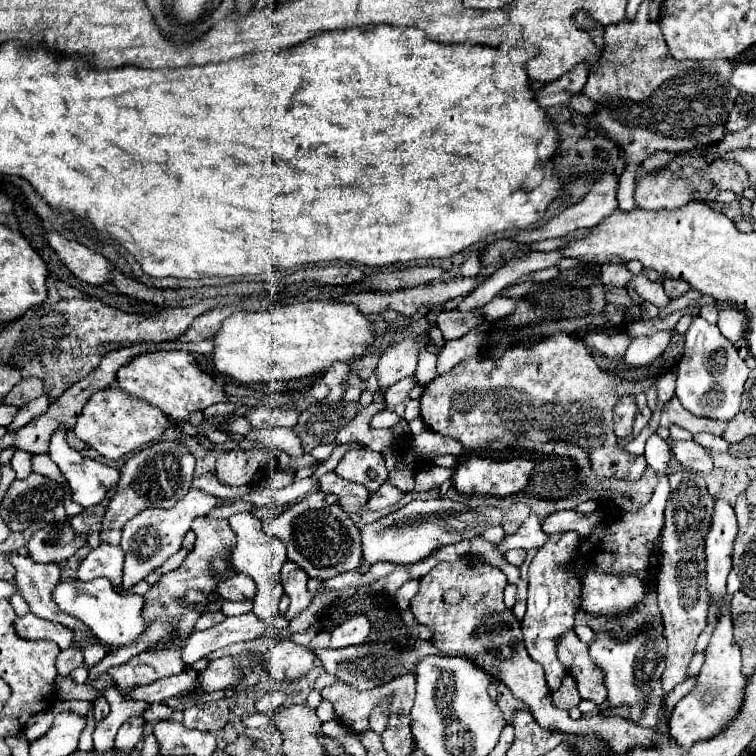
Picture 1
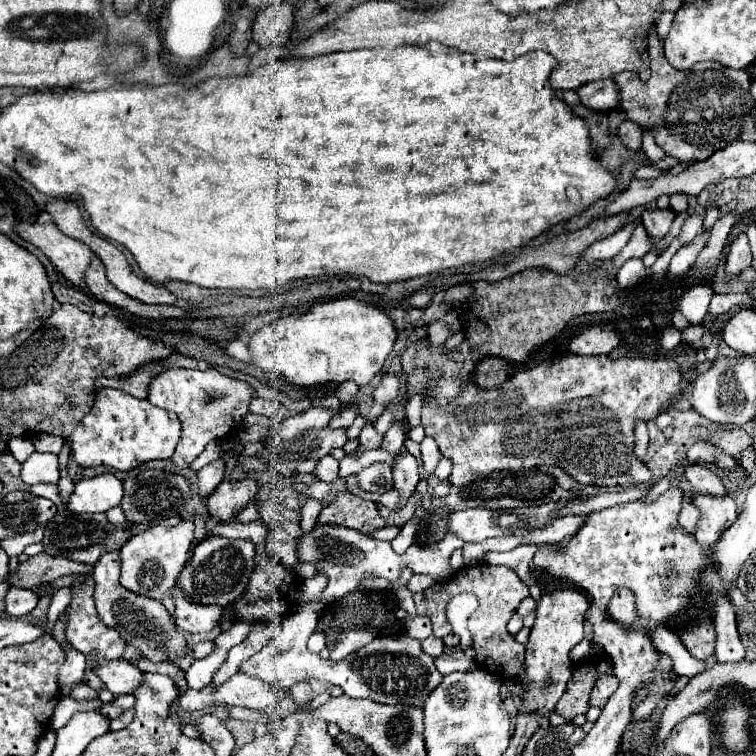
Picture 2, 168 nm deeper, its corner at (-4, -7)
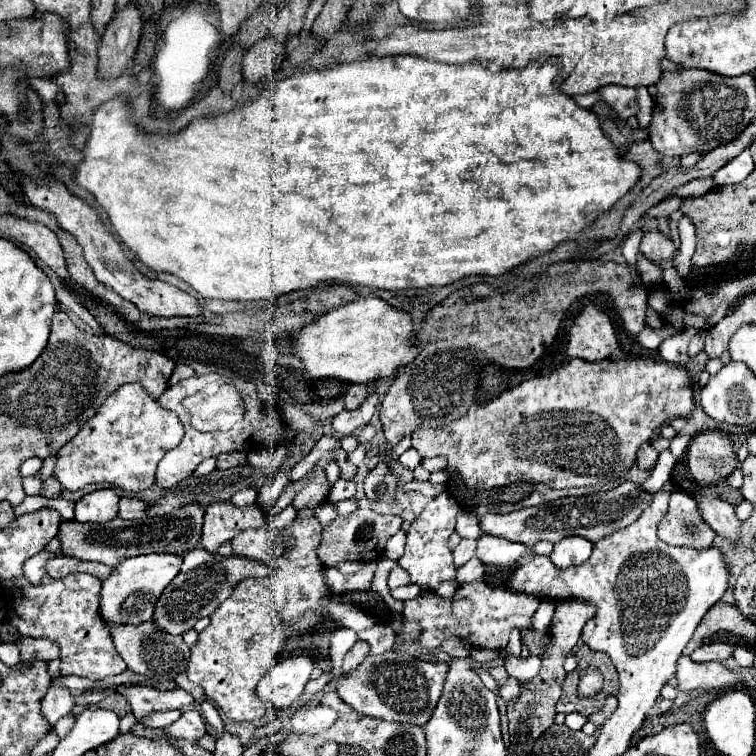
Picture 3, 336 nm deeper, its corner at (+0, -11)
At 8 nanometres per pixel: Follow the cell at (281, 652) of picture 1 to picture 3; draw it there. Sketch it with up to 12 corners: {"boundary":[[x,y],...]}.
{"boundary":[[300,707],[290,725],[294,733],[320,733],[338,713],[330,707]]}

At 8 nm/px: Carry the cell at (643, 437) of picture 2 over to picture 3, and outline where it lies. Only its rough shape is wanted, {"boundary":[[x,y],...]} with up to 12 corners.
{"boundary":[[642,443],[636,455],[636,465],[652,469],[658,453],[650,443]]}

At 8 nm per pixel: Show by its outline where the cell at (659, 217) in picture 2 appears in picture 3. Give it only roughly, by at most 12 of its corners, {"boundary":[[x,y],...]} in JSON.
{"boundary":[[662,231],[642,237],[640,253],[650,261],[668,259],[676,251]]}

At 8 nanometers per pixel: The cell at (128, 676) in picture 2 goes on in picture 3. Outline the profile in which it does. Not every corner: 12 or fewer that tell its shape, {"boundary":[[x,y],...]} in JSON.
{"boundary":[[120,685],[138,721],[152,711],[188,709],[194,697],[180,687],[158,691]]}

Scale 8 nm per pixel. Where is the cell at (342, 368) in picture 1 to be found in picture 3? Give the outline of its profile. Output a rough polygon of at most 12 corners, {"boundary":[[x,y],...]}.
{"boundary":[[350,385],[340,397],[344,409],[356,409],[368,395],[366,385]]}

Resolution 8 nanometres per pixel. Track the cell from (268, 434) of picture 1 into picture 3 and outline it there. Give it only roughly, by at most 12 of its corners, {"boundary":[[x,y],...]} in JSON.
{"boundary":[[320,465],[306,473],[308,483],[292,505],[314,509],[326,501],[330,485]]}

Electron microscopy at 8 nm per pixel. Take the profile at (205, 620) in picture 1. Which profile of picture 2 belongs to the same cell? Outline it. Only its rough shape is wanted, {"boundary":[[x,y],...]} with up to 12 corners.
{"boundary":[[194,521],[150,527],[120,551],[120,585],[174,613]]}

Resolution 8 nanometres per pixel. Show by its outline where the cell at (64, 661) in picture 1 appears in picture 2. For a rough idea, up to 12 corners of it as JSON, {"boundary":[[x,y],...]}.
{"boundary":[[86,683],[74,687],[70,697],[76,701],[98,699]]}

